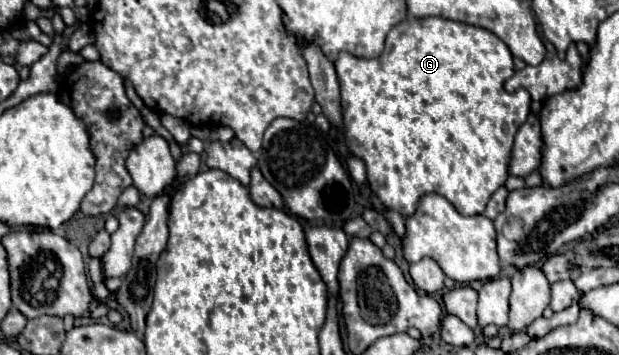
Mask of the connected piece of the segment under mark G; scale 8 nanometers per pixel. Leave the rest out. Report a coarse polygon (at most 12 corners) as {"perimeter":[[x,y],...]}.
{"perimeter":[[444,17],[340,53],[344,133],[404,219],[480,215],[526,89],[512,53]]}

